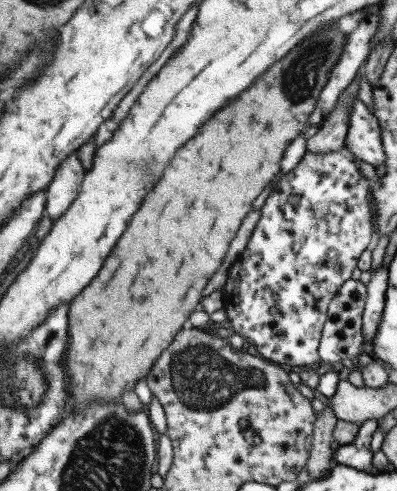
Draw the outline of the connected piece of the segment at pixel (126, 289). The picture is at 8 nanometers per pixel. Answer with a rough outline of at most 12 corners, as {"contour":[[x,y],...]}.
{"contour":[[320,27],[164,167],[69,302],[74,409],[120,402],[306,130]]}

